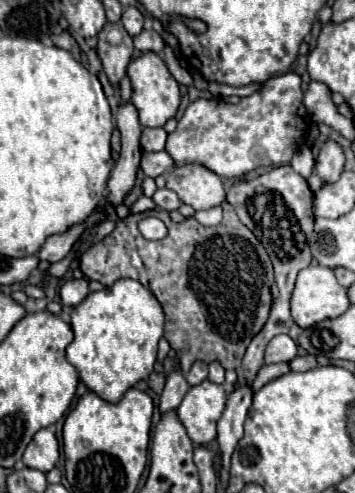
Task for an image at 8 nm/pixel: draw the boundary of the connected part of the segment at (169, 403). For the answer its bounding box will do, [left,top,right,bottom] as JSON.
[160,371,190,413]

